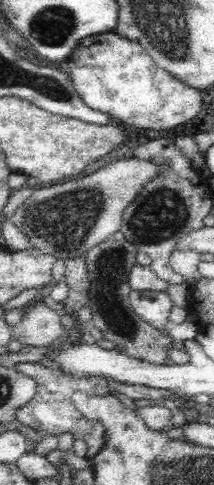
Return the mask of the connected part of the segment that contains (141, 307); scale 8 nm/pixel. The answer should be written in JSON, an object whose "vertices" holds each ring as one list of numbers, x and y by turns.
{"vertices":[[131,291,130,304,143,321,164,330,170,320,173,302,168,293,161,291]]}

